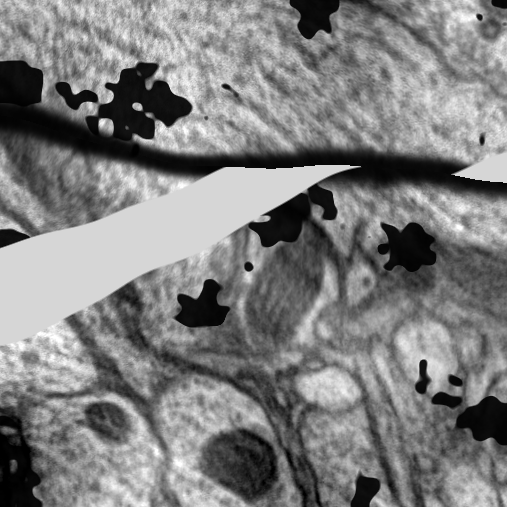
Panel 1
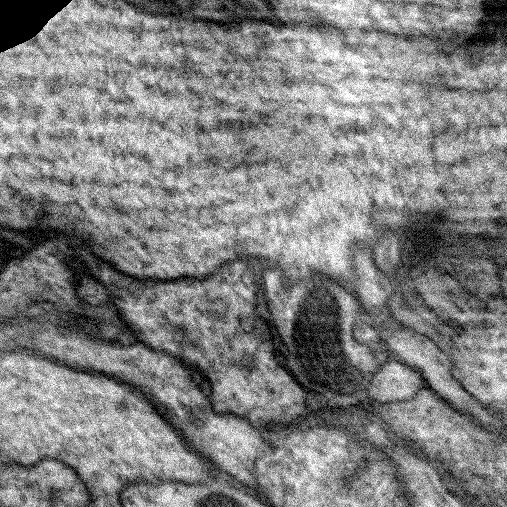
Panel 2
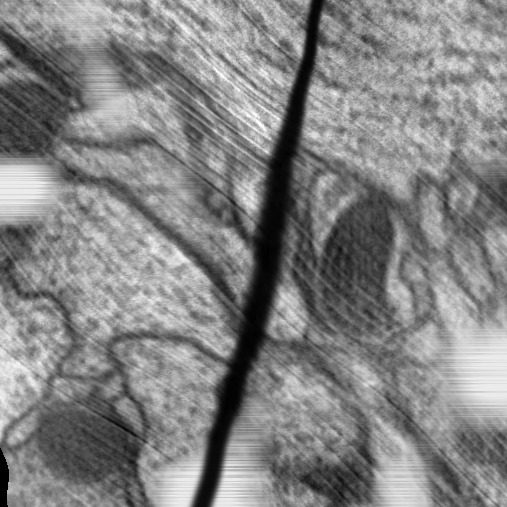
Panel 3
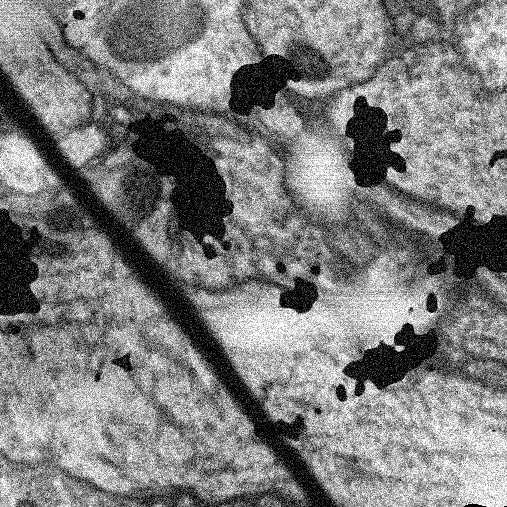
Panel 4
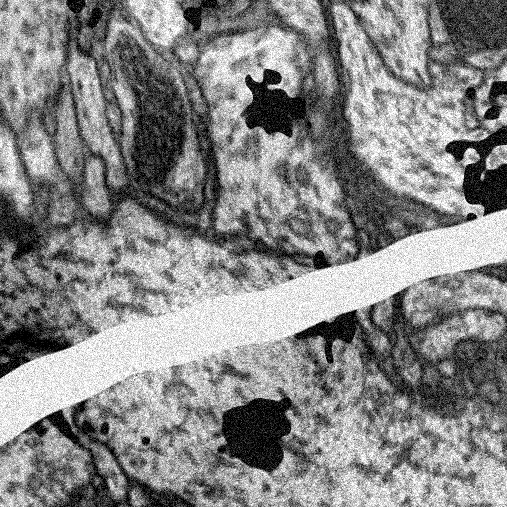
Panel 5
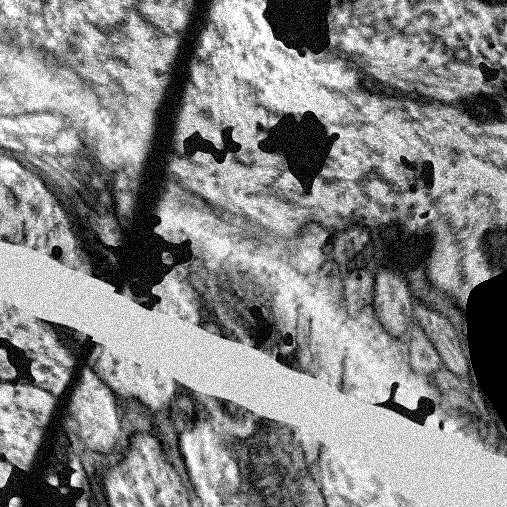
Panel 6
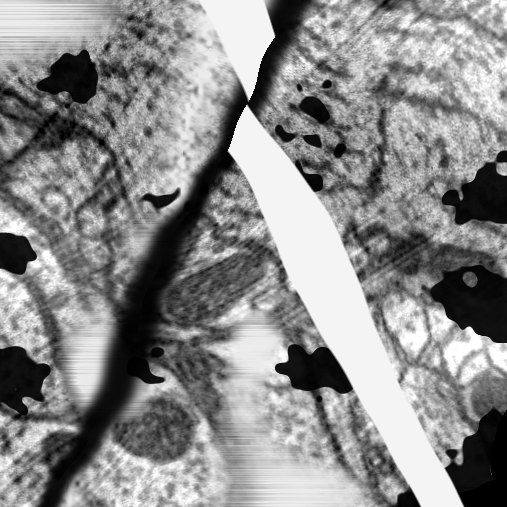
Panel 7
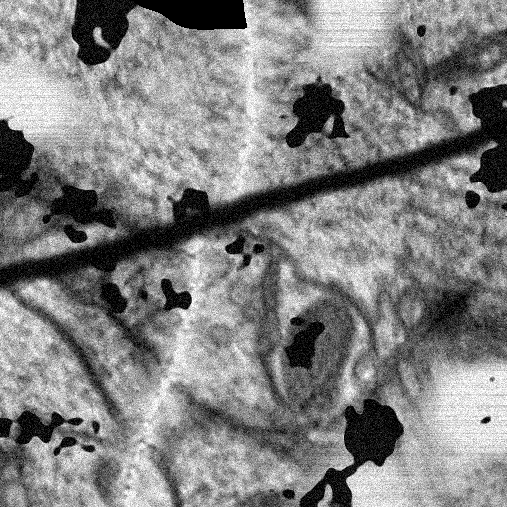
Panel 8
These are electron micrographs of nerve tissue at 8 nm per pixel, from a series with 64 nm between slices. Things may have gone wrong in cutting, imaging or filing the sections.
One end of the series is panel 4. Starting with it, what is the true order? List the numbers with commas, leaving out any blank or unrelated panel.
4, 1, 7, 8, 2, 3, 6, 5

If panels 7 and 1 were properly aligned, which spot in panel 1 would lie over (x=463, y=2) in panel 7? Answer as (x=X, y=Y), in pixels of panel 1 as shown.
(x=481, y=66)

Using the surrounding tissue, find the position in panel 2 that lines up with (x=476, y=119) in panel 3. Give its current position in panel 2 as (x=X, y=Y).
(x=384, y=167)

